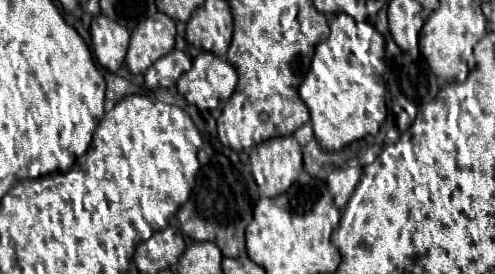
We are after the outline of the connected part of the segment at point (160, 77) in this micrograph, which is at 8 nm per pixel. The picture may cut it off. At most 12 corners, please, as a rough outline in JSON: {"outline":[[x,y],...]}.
{"outline":[[172,49],[146,77],[150,89],[170,87],[192,68],[192,59]]}

